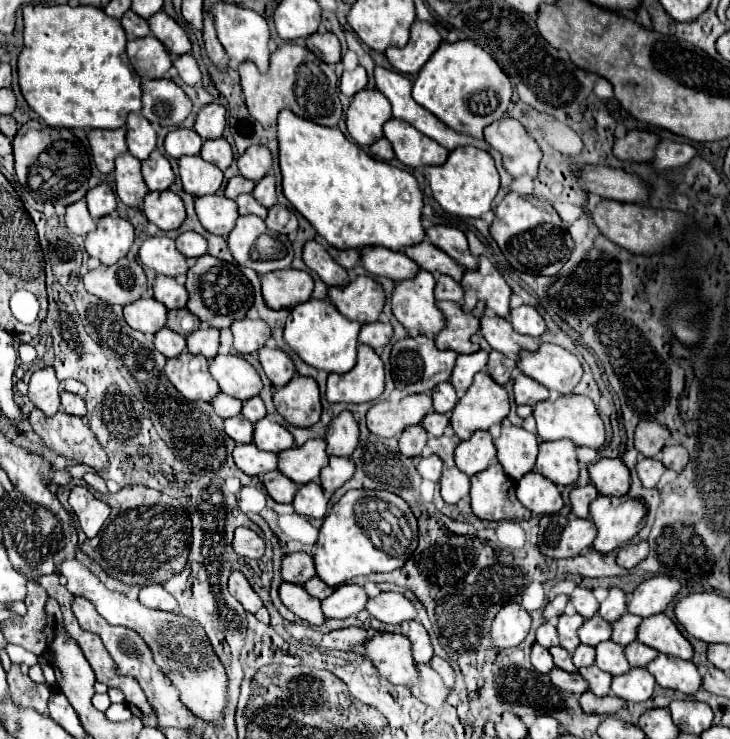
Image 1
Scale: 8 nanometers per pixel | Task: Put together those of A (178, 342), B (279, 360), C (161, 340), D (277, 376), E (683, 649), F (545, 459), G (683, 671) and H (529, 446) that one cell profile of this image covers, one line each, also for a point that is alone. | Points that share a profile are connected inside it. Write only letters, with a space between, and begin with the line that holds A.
A C
B D
E
F
G
H

